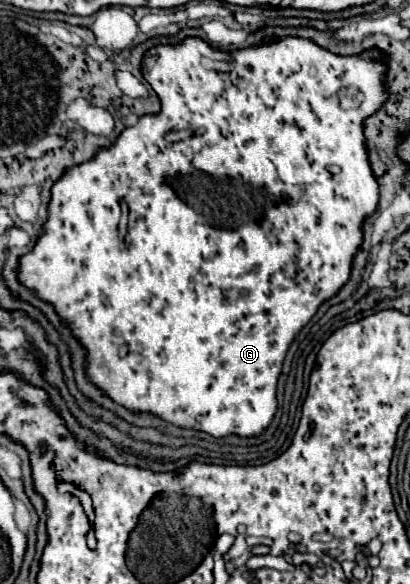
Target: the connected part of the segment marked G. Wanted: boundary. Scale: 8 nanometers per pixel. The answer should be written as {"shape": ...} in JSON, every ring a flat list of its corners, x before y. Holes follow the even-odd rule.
{"shape":[[297,36,277,40,265,38,257,46,235,50,231,54,223,52,223,56,200,56,216,55,216,52,219,52,217,48,210,47,201,38,185,38,179,44,159,44,145,52,141,74,159,96,161,110,157,114,141,116,137,124,123,130,108,150,97,152,89,162,67,168,55,180,51,186,51,200,47,204,47,220,41,228,41,236,37,238,33,250,19,258,17,280,33,290,39,300,51,304,61,322,65,322,71,328,71,334,87,348,87,378,113,402,125,406,129,412,155,414,169,424,207,432,215,438,231,434,255,438,267,430,277,412,277,380,293,336,313,318,323,300,333,298,347,284,353,258,363,244,363,222,377,210,379,182,371,170,363,122,389,100,385,88,387,54,379,48,371,48,357,56,337,56,319,44],[209,60,233,60,235,66,229,72,217,72,205,68],[343,88,349,88,349,106,343,106,339,98],[333,166,339,168,337,174,329,170],[121,200,129,206,129,226,123,242,117,236]]}

